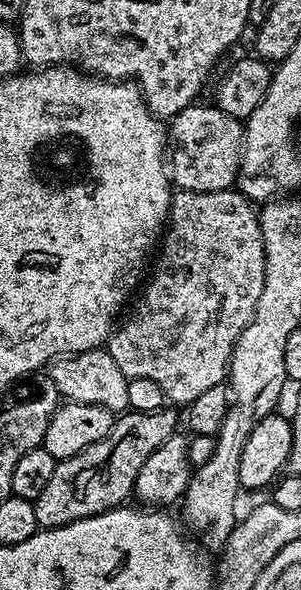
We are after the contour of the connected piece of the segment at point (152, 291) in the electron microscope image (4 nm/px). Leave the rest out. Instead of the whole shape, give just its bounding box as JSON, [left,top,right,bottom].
[108,188,266,404]

